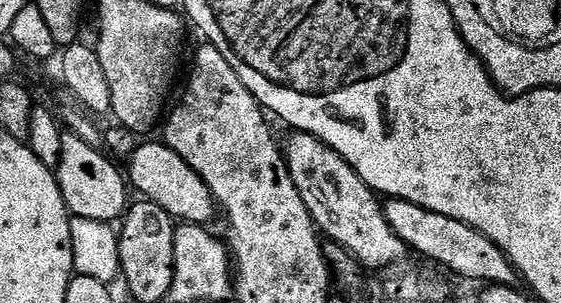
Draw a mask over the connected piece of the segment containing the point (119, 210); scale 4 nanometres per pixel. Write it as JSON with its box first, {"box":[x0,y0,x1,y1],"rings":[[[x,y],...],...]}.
{"box":[54,133,130,223],"rings":[[[65,133],[62,137],[62,157],[54,170],[62,197],[73,216],[112,223],[127,212],[130,206],[130,187],[121,168],[119,171],[115,165],[117,166],[99,146],[82,141],[82,137],[77,135]]]}

